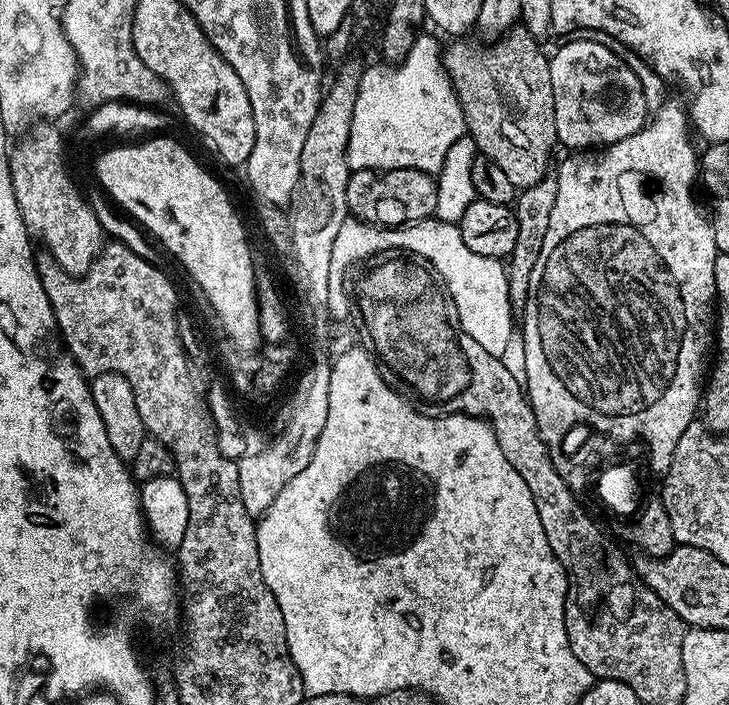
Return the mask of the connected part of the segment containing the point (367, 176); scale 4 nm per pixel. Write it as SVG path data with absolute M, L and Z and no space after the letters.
M409 168L385 172L358 170L352 172L346 182L348 210L355 219L379 224L381 228L399 228L406 224L414 224L417 220L429 219L434 214L436 183L431 173Z

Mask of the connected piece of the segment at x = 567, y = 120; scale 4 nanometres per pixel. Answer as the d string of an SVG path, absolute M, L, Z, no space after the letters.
M572 38L565 41L554 54L551 53L550 84L554 93L554 122L557 141L570 150L586 150L622 141L640 131L648 120L648 102L644 82L616 54L610 52L607 43L599 39Z

